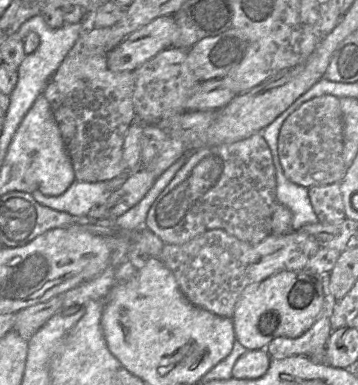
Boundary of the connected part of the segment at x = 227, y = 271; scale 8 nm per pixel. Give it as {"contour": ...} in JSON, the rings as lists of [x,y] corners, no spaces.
{"contour":[[[213,229],[182,245],[164,244],[159,260],[172,271],[181,292],[193,305],[232,319],[235,305],[248,286],[280,271],[303,270],[319,249],[313,237],[302,232],[271,233],[253,245]]]}

